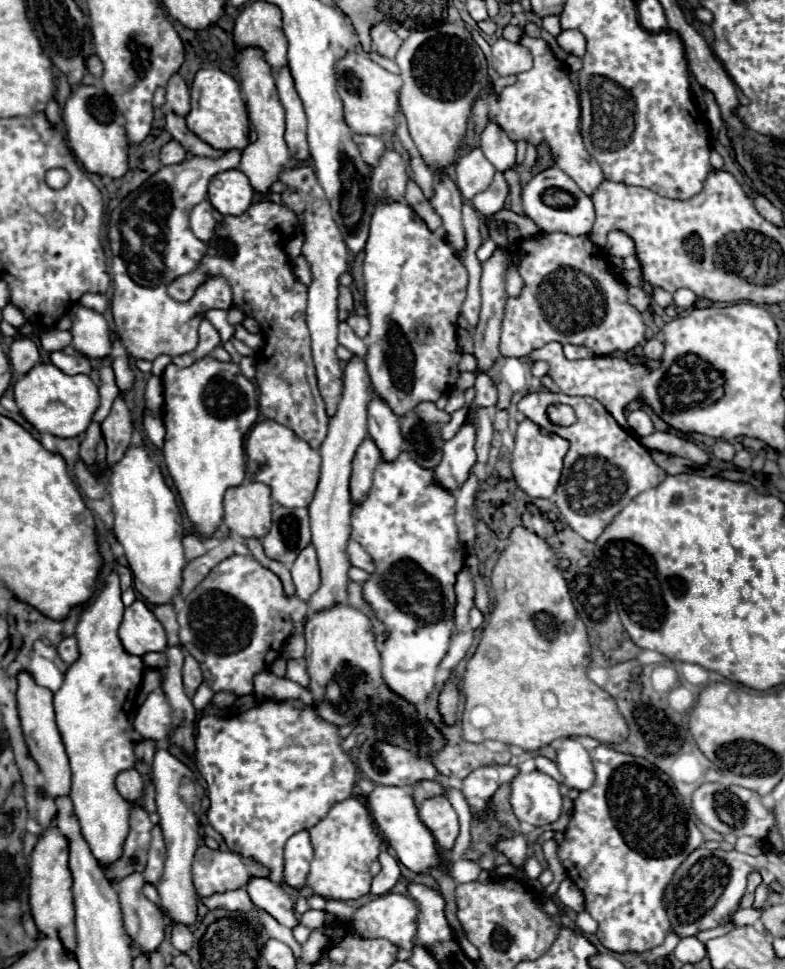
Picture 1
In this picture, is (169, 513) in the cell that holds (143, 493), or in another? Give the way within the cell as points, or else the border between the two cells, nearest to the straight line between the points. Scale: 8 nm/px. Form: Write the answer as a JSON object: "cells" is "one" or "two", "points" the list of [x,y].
{"cells":"one","points":[[154,525]]}

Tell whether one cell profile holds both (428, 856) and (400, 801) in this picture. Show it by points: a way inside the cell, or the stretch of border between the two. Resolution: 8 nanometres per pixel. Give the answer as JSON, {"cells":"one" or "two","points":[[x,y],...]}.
{"cells":"one","points":[[412,831]]}

